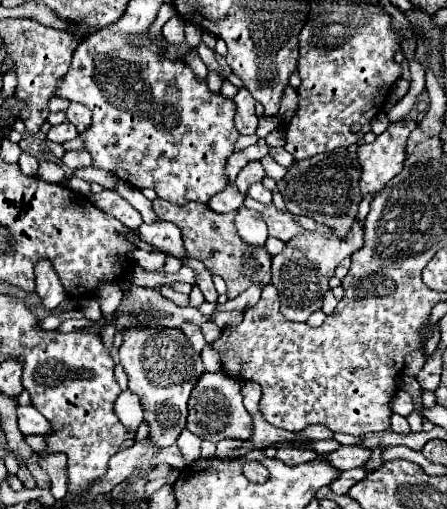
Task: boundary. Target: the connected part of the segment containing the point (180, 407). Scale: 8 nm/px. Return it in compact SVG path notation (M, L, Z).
M128 327L122 333L122 347L120 347L120 363L124 365L130 389L140 397L144 407L144 421L150 425L150 437L156 441L158 447L166 447L176 443L180 431L186 425L186 403L188 397L196 385L196 381L202 377L204 363L200 359L200 353L196 353L188 341L188 337L180 329L168 329L168 327Z

